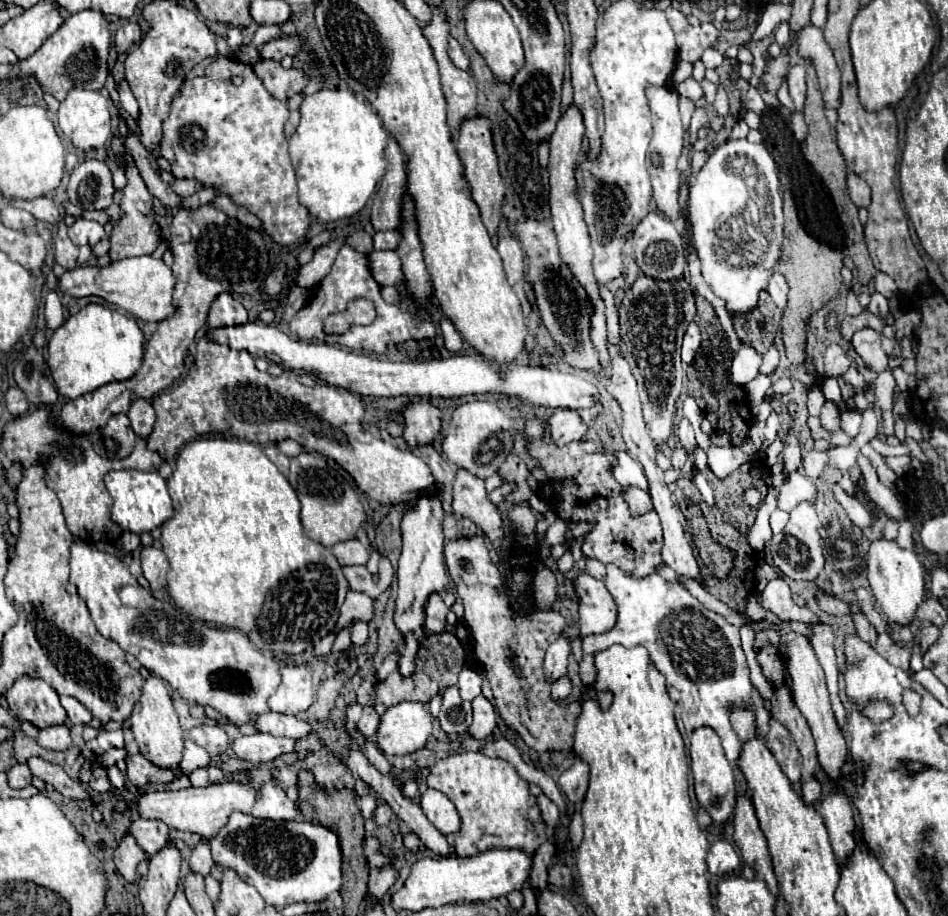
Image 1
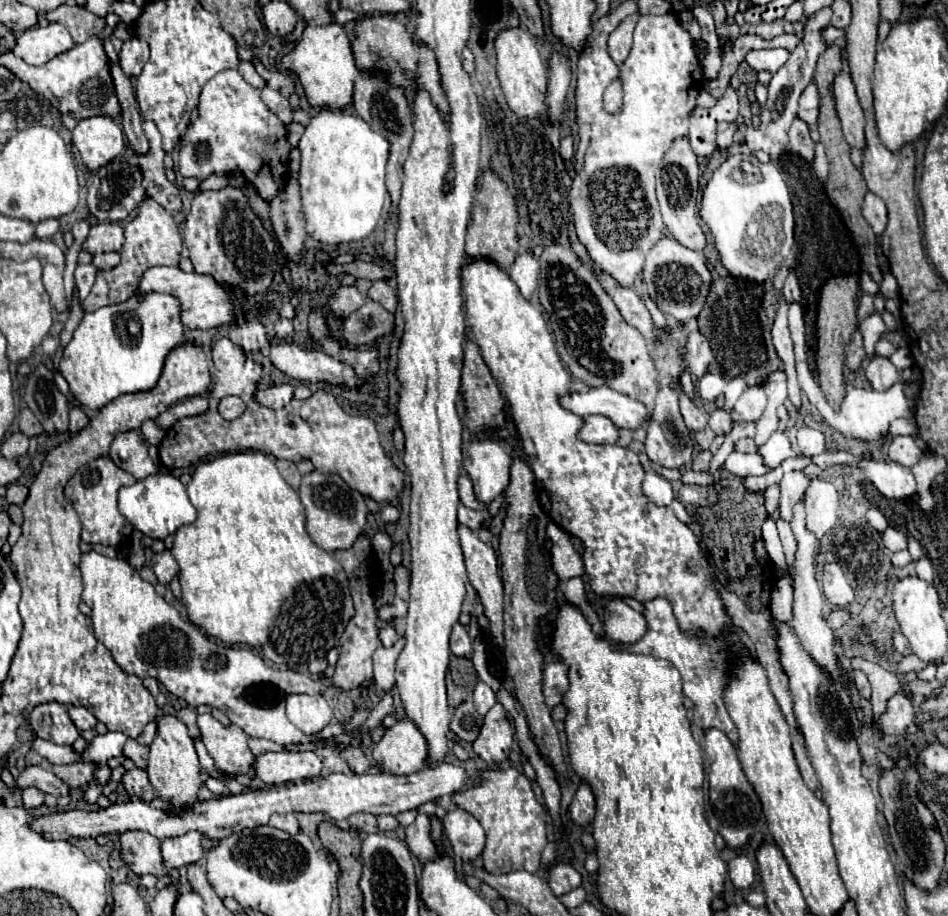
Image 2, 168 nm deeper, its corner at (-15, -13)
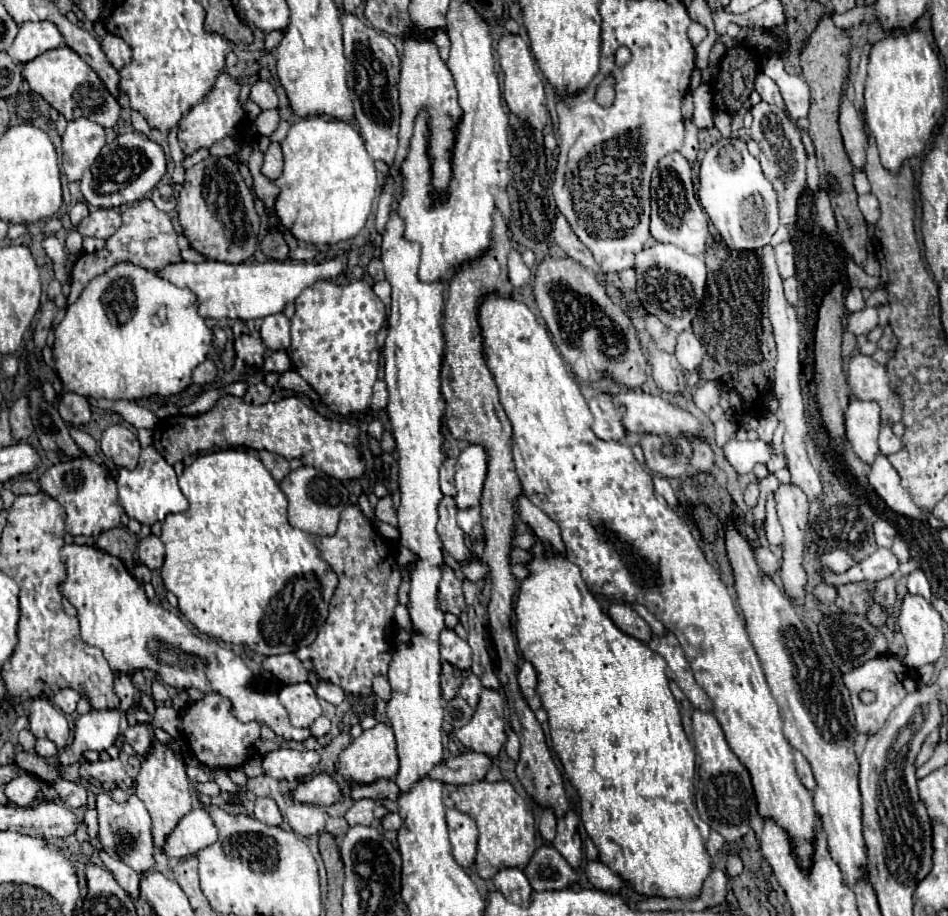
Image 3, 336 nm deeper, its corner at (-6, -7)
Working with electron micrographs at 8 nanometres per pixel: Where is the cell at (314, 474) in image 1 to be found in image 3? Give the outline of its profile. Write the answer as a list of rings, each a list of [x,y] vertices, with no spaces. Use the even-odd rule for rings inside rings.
[[[302,466],[284,478],[280,482],[280,488],[288,498],[288,522],[294,528],[304,530],[312,536],[332,536],[336,532],[340,512],[348,506],[348,490],[340,480],[326,476],[316,468]]]

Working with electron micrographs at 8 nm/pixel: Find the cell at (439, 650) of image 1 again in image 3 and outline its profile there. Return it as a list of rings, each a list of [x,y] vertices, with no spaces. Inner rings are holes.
[[[444,662],[442,672],[440,672],[440,683],[444,700],[452,700],[462,684],[462,672],[456,670],[454,666],[450,666],[448,662]]]

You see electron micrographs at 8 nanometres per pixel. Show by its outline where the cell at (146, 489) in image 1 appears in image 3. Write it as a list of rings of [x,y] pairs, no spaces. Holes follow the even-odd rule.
[[[154,446],[142,448],[138,466],[134,470],[122,468],[116,478],[116,484],[118,484],[118,496],[120,496],[122,508],[130,518],[138,520],[140,524],[152,526],[154,522],[162,522],[168,514],[184,512],[188,506],[184,494],[178,488],[174,468],[154,450]]]

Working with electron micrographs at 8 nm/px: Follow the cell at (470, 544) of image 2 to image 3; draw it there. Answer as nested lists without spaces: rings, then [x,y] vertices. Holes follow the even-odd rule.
[[[444,496],[438,504],[438,536],[444,544],[444,548],[460,562],[468,562],[470,558],[470,550],[464,544],[464,534],[456,524],[456,506],[452,496]]]

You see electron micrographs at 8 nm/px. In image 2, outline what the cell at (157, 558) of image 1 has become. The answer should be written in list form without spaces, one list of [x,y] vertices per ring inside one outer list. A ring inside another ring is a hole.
[[[165,550],[161,554],[155,554],[155,558],[153,558],[153,572],[155,572],[159,584],[163,584],[163,586],[167,586],[171,582],[171,578],[179,572],[177,560],[171,556],[169,550]]]

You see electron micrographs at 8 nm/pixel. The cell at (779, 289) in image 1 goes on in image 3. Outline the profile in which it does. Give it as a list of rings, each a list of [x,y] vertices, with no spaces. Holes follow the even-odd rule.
[[[790,240],[776,246],[776,260],[778,260],[778,270],[782,278],[794,276],[794,246]]]

